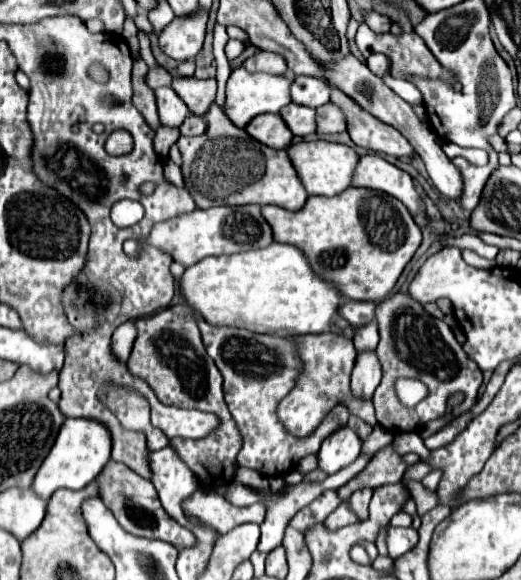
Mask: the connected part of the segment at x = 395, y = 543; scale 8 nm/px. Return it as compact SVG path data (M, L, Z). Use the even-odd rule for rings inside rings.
M389 527L389 533L387 533L389 557L391 557L391 559L401 557L403 553L411 551L411 549L417 545L417 541L419 541L417 529L413 529L413 527L405 527L405 529Z

